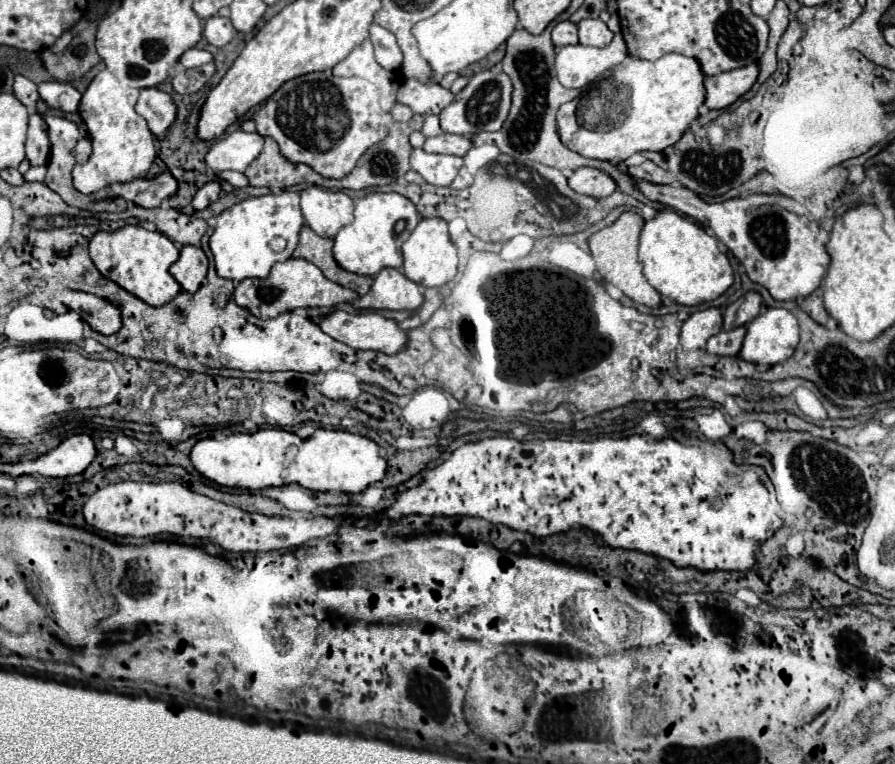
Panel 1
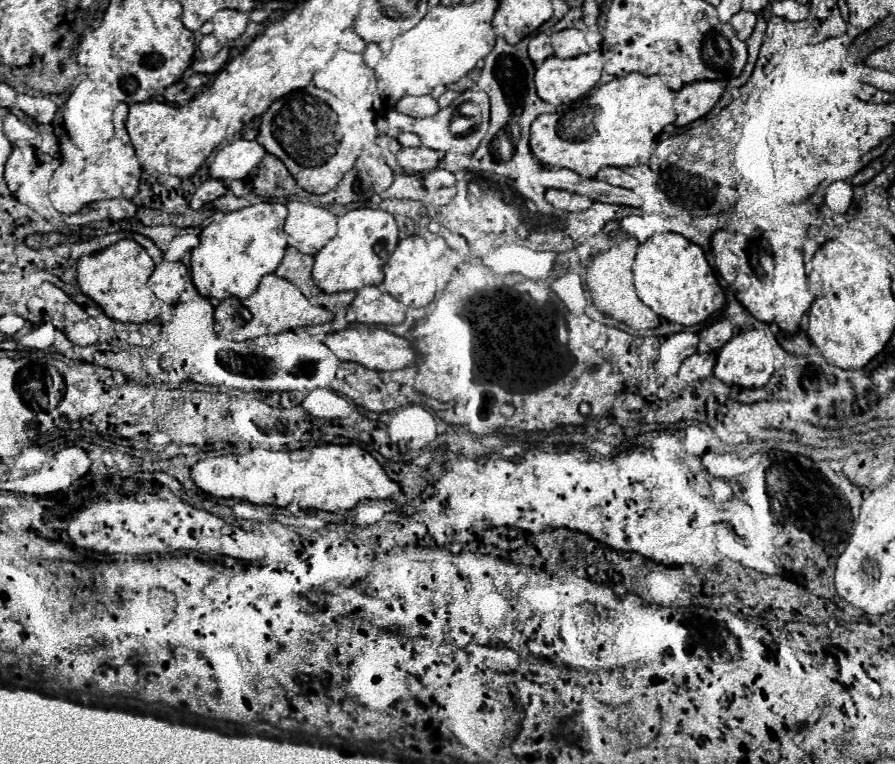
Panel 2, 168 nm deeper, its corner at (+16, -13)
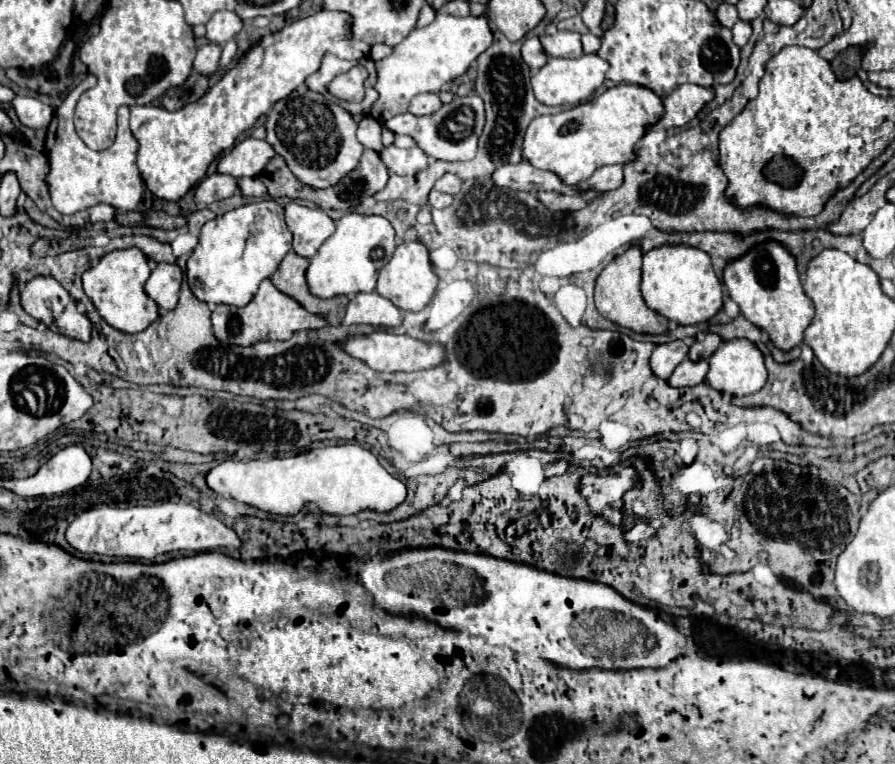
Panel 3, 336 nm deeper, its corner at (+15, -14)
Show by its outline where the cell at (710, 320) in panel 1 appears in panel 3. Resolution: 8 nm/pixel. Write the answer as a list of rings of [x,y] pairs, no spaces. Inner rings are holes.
[[[681,340],[655,346],[649,366],[657,378],[667,380],[673,374],[673,370],[677,368],[677,364],[687,358],[687,352],[689,352],[689,346]]]

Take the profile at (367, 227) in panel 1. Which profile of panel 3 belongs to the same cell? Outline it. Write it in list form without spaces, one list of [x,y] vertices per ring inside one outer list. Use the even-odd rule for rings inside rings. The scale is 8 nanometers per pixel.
[[[347,214],[335,222],[337,230],[321,244],[317,254],[309,260],[305,272],[309,292],[317,298],[349,296],[359,292],[373,292],[381,266],[387,264],[395,250],[395,230],[383,216]]]

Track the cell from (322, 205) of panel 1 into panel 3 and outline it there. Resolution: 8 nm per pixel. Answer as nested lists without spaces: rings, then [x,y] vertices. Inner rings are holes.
[[[297,202],[285,206],[285,222],[293,232],[293,252],[303,258],[311,258],[335,232],[335,222],[325,214],[325,210]]]

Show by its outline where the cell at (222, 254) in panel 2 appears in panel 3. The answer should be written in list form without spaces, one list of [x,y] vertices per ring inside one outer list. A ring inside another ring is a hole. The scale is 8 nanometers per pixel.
[[[273,200],[239,206],[217,216],[201,228],[199,244],[187,260],[187,284],[193,296],[213,309],[221,304],[245,306],[257,294],[259,284],[277,270],[291,250],[293,234],[289,232],[283,208]]]

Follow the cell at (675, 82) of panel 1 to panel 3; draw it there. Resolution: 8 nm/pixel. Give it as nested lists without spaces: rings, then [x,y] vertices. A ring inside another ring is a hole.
[[[619,84],[575,108],[563,110],[553,116],[533,118],[525,132],[523,158],[539,170],[549,170],[557,174],[563,184],[575,186],[587,180],[597,168],[605,164],[633,162],[633,146],[643,138],[645,126],[655,124],[661,114],[663,102],[649,88]]]

